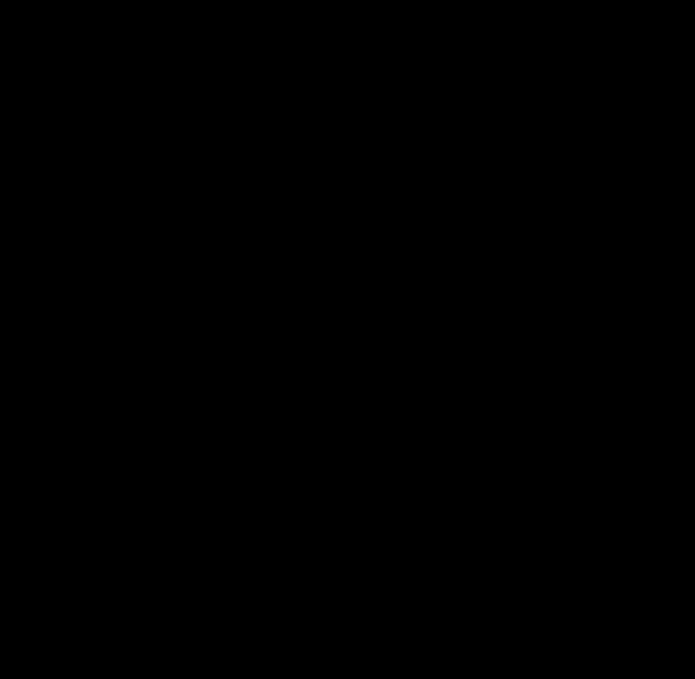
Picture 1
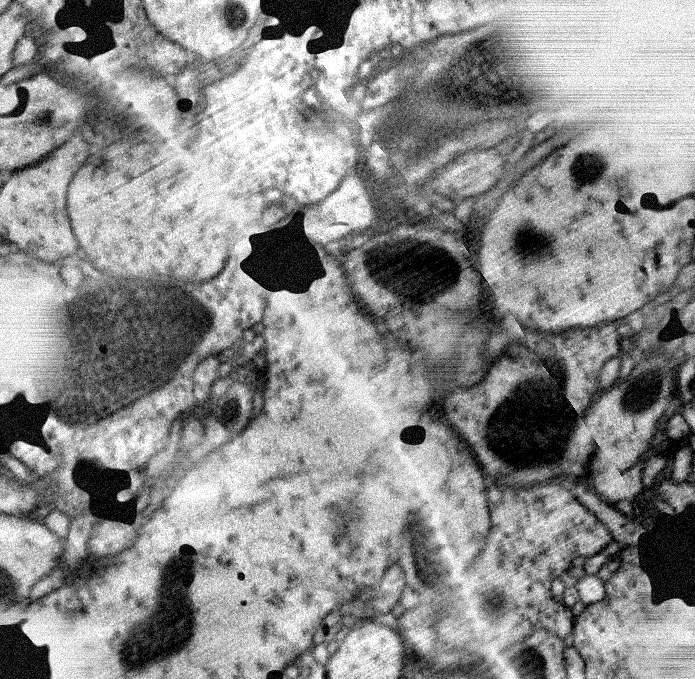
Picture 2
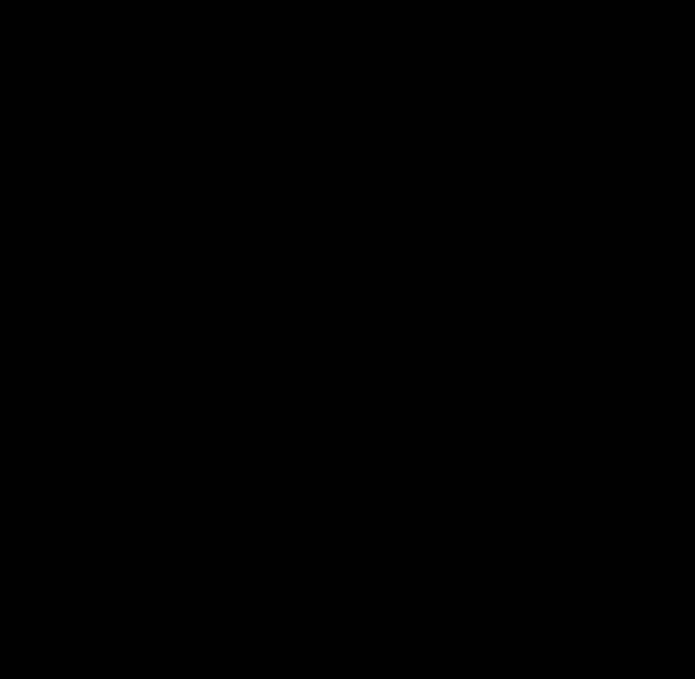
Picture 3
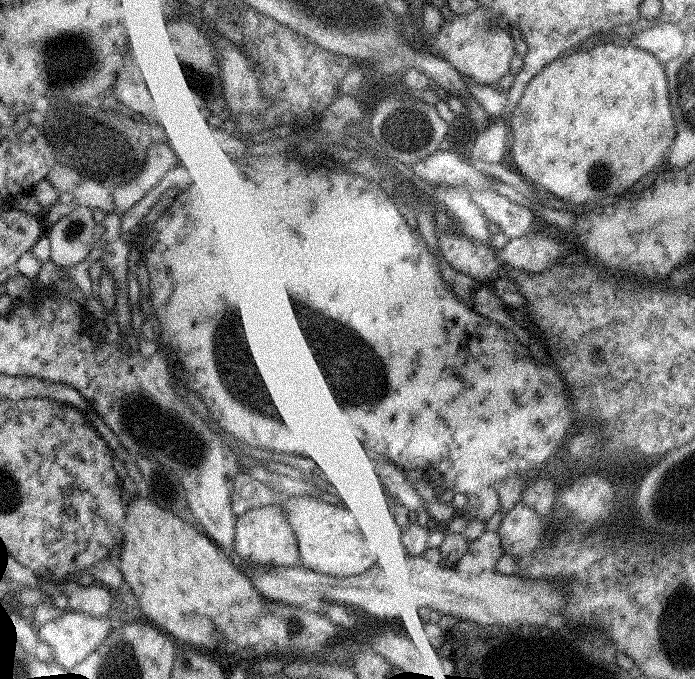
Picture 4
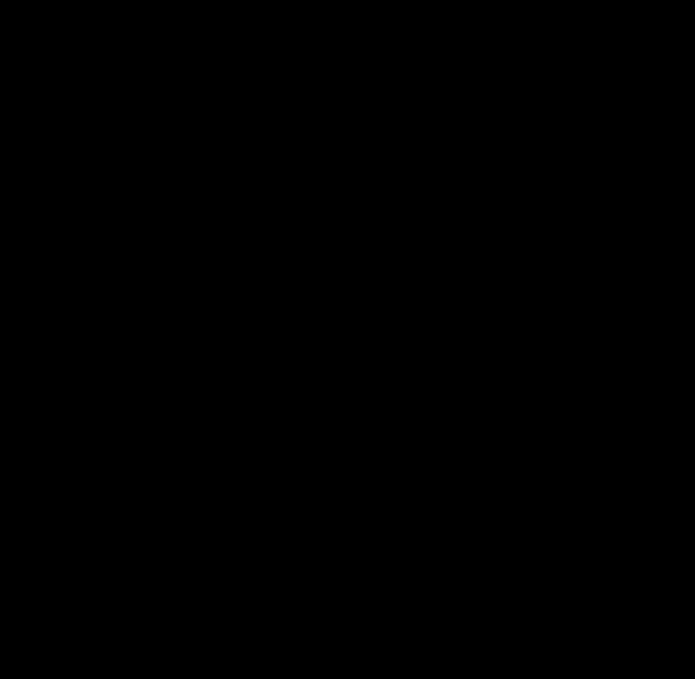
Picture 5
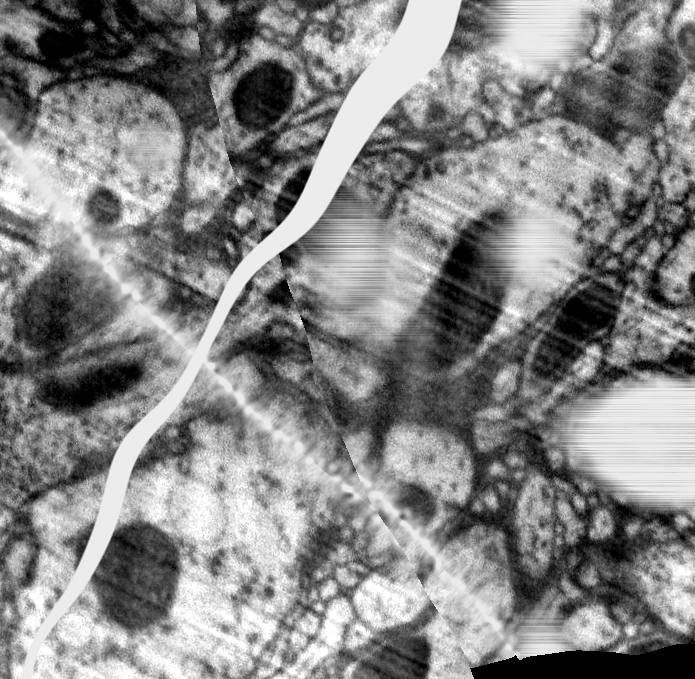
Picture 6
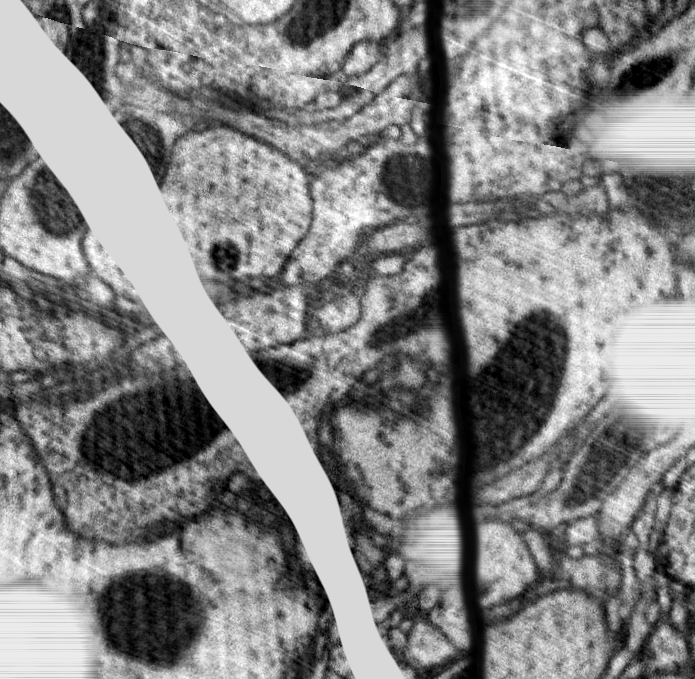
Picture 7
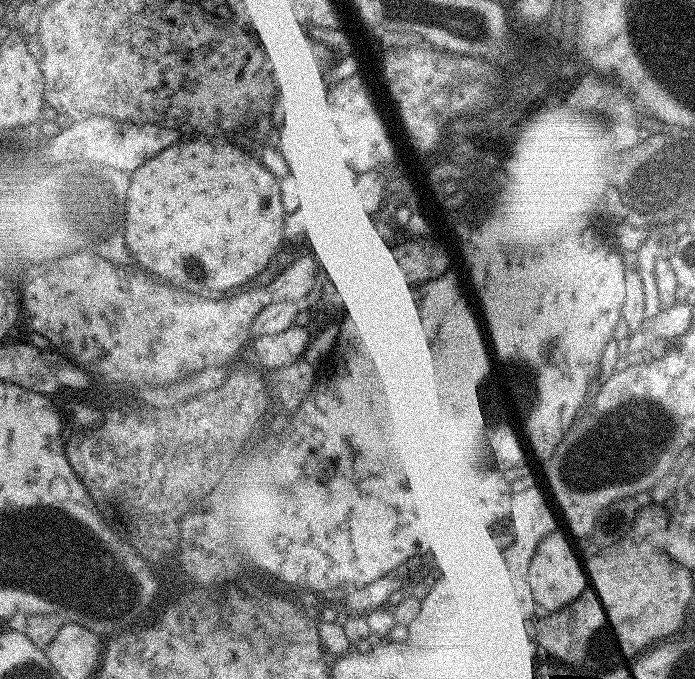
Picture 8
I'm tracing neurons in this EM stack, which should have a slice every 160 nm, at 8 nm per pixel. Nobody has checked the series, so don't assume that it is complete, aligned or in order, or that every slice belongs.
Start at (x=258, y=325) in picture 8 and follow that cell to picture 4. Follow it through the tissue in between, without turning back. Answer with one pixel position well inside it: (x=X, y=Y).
(x=514, y=220)

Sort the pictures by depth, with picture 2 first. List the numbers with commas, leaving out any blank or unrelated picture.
2, 6, 7, 4, 8

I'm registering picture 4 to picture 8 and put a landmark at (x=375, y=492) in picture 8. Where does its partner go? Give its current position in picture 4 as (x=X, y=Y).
(x=434, y=400)

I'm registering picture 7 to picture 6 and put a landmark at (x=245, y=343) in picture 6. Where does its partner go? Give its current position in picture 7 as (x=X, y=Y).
(x=358, y=386)

